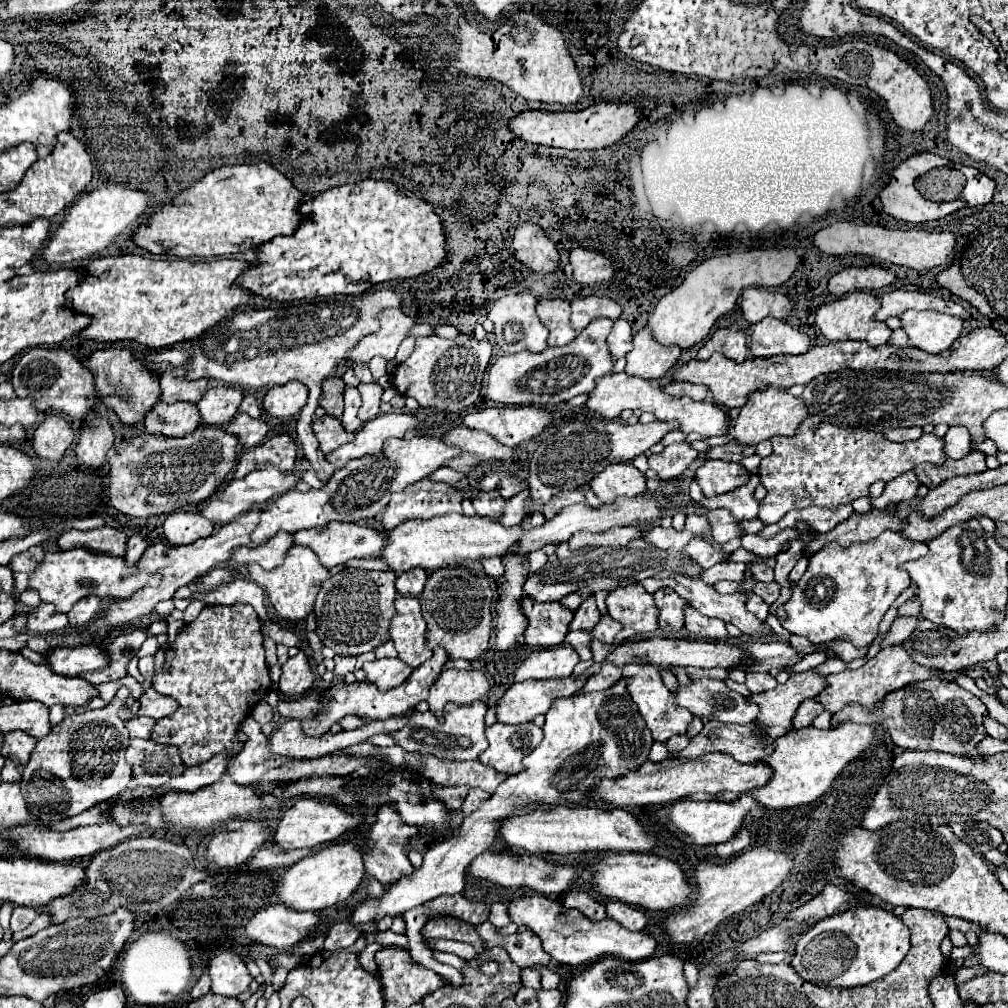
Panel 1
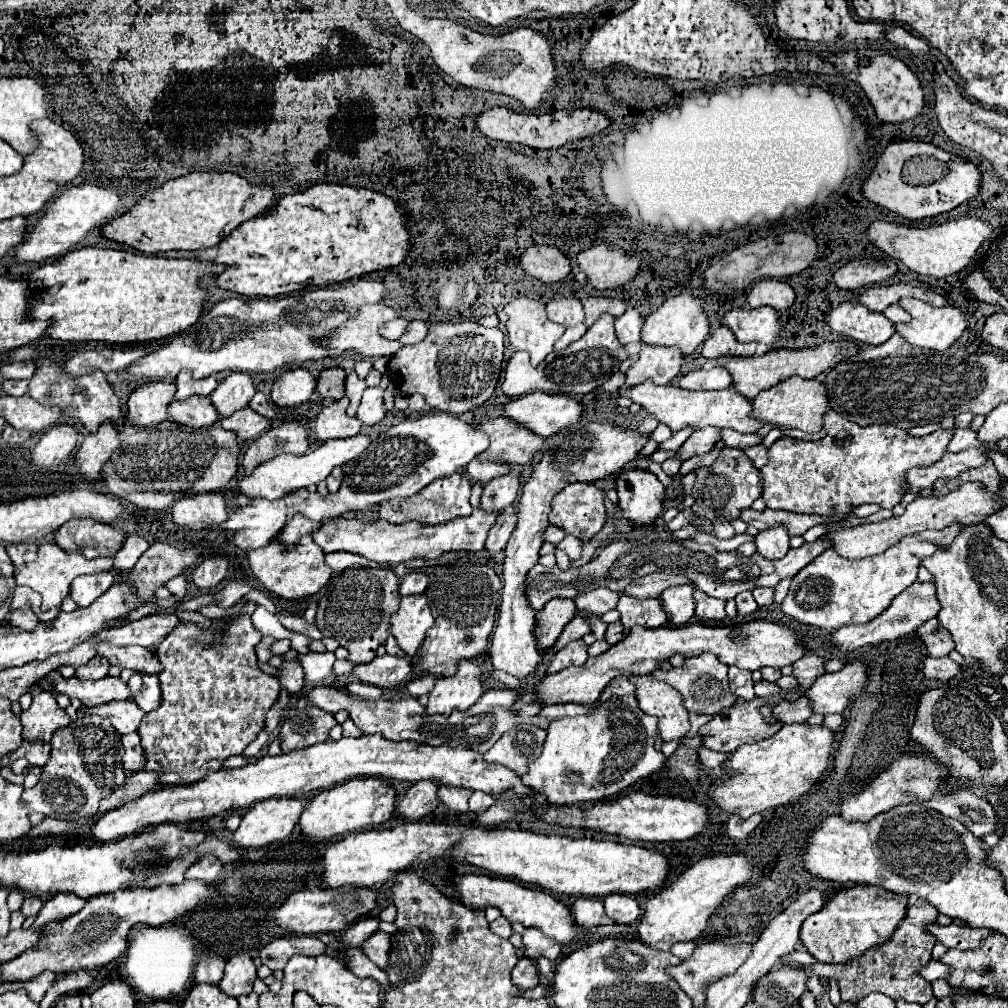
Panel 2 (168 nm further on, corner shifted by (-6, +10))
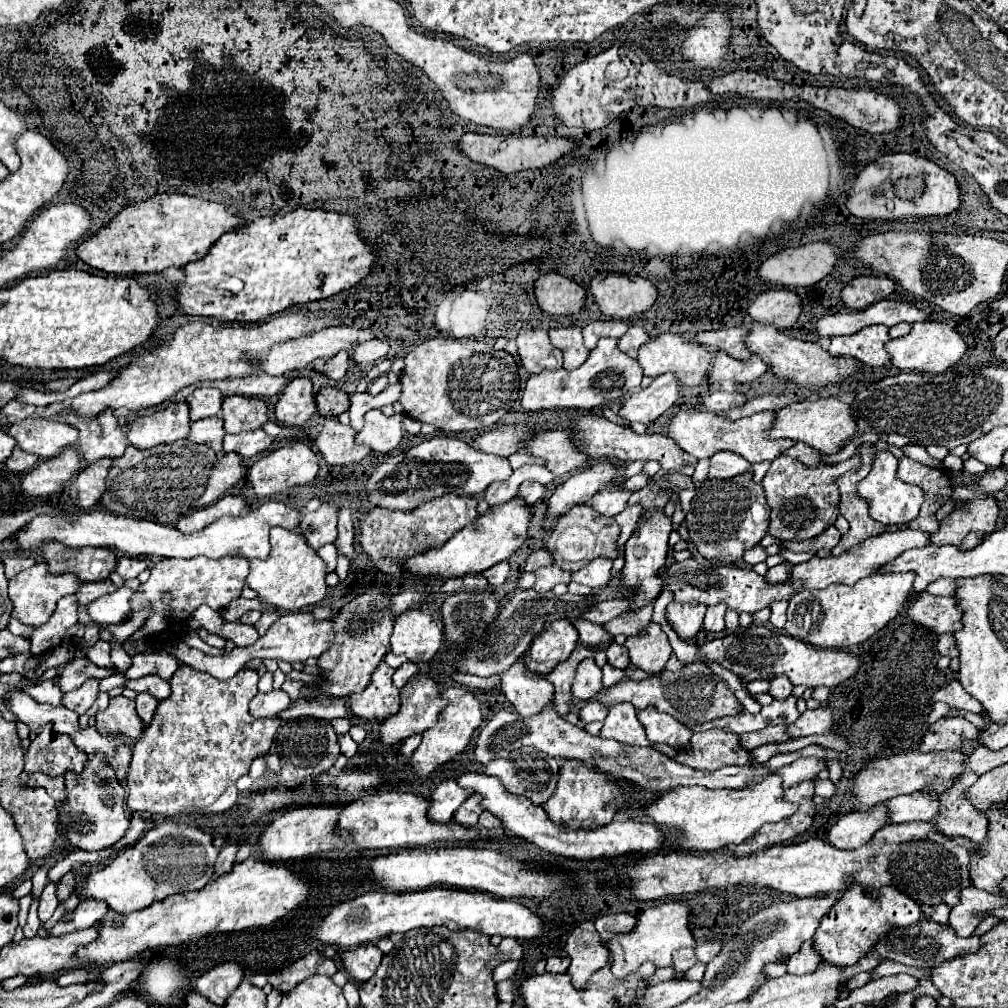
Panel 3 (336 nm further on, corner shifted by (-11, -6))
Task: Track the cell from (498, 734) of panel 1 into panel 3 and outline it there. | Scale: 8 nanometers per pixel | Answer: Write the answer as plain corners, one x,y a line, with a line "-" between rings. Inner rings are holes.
520,748
520,750
510,752
506,758
492,760
484,768
484,774
496,776
506,788
506,792
514,796
526,796
534,806
544,806
558,784
558,770
560,770
560,762
548,756
546,752
540,752
536,748

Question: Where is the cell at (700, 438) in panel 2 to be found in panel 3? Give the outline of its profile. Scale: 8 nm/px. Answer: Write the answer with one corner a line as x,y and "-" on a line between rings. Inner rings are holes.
716,452
710,458
710,478
734,478
740,474
746,474
752,470
752,464
748,460
742,460
742,456
734,452

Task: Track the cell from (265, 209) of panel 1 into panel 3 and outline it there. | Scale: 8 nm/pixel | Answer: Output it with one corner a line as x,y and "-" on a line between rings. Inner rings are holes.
156,194
148,200
128,204
96,234
78,244
76,256
88,266
116,274
154,274
166,268
182,268
208,254
210,246
228,230
244,226
242,218
224,204
206,202
186,194

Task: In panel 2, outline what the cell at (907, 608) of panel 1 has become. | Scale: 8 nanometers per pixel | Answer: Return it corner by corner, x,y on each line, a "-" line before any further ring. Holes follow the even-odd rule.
913,582
909,588
905,588
897,600
893,600
893,604
881,612
881,616
877,616
877,620
863,624
863,626
841,626
839,630
835,630
827,642
831,646
835,646
839,652
851,652
855,648
861,648
865,644
875,644
875,642
883,642
883,640
895,640
899,636
905,636
913,630
917,630
925,620
937,616
941,604
935,596
935,584
933,582

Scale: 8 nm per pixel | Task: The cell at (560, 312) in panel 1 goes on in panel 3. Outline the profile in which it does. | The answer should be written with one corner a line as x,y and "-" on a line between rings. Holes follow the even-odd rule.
580,328
550,330
550,342
554,344
554,348
558,348
562,352
566,370
580,368
590,354
582,344
582,330

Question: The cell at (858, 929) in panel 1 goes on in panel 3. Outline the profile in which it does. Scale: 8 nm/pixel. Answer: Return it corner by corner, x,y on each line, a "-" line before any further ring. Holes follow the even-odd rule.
846,888
842,898
830,908
830,912
822,918
820,926
814,934
814,948
822,960
838,966
856,964
862,956
872,952
874,944
888,932
890,924
908,926
920,920
922,910
916,900
910,900
904,892
896,888
882,888
878,896
864,896
862,888

